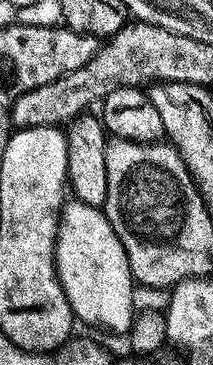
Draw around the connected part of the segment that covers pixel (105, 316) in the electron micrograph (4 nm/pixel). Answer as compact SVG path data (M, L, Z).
M76 198L62 207L53 262L57 266L61 289L65 291L73 315L80 323L82 320L85 324L98 324L113 332L128 333L135 319L133 267L129 264L123 242L101 208L92 208Z

